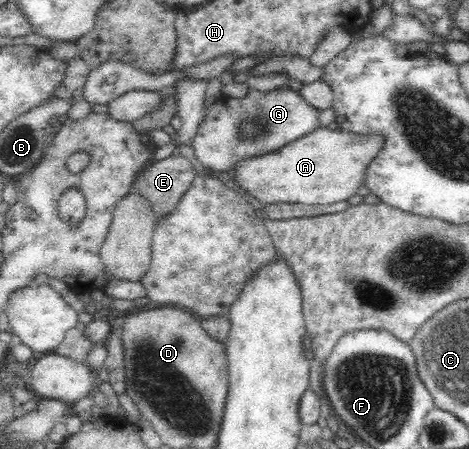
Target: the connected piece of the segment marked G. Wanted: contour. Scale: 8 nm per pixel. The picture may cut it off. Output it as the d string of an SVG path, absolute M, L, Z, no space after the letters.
M286 86L269 93L250 90L240 99L220 96L206 112L191 145L204 167L230 173L236 162L272 153L318 128L320 111L310 106L300 96L300 91L292 91Z

